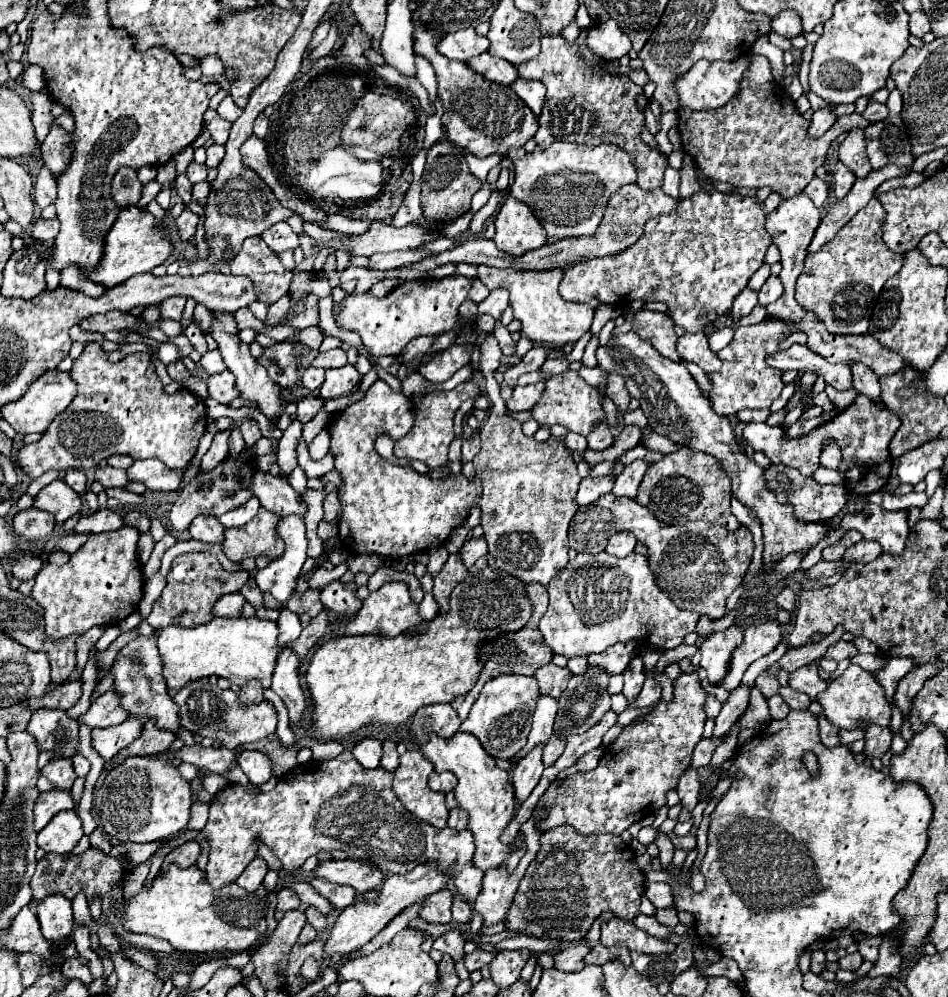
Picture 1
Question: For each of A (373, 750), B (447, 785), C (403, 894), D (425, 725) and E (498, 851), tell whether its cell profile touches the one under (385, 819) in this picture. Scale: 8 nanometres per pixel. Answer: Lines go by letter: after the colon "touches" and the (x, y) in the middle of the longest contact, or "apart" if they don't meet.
A: touches (359, 762)
B: apart
C: touches (421, 865)
D: apart
E: touches (474, 851)

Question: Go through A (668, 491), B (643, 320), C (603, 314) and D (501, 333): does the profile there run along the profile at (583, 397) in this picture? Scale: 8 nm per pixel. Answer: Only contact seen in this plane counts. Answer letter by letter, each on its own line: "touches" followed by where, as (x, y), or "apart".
A: apart
B: apart
C: apart
D: apart

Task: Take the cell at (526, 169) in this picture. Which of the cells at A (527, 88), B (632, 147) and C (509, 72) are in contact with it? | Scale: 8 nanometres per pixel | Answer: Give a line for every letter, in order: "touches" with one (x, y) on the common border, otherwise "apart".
A: apart
B: touches (596, 144)
C: apart

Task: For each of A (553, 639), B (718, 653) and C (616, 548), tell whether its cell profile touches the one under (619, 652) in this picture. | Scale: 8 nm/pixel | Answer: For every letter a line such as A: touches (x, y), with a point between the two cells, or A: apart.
A: touches (615, 643)
B: apart
C: apart

